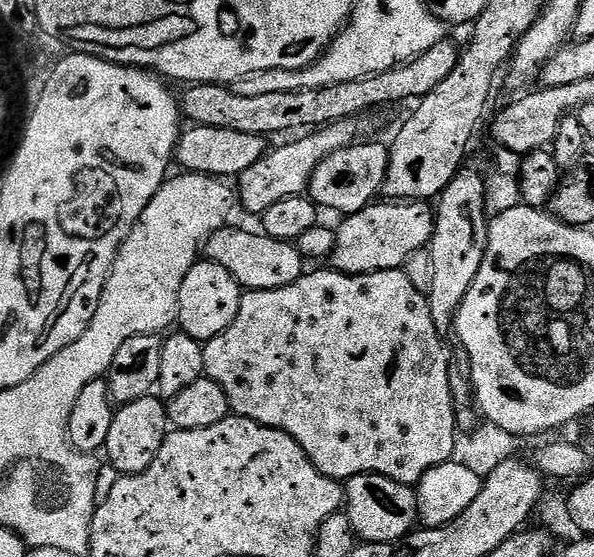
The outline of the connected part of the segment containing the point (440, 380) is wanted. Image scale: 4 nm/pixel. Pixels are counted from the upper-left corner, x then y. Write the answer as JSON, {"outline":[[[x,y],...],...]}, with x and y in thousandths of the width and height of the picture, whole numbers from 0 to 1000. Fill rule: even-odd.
{"outline":[[[554,479],[542,481],[537,490],[510,488],[508,497],[485,515],[423,519],[409,524],[404,558],[397,558],[397,573],[391,573],[391,580],[375,598],[342,618],[343,671],[364,688],[370,688],[370,702],[384,709],[387,740],[392,747],[424,752],[444,767],[458,767],[492,781],[492,788],[505,795],[519,824],[525,824],[529,837],[547,856],[581,867],[599,853],[631,849],[646,853],[667,867],[702,873],[705,860],[721,846],[727,846],[727,838],[759,826],[764,792],[774,776],[758,693],[761,650],[758,650],[758,634],[744,614],[749,612],[746,600],[737,598],[734,580],[727,580],[727,558],[717,542],[715,526],[700,522],[700,515],[694,515],[694,501],[687,501],[687,494],[677,483],[586,494],[569,490]]]}

